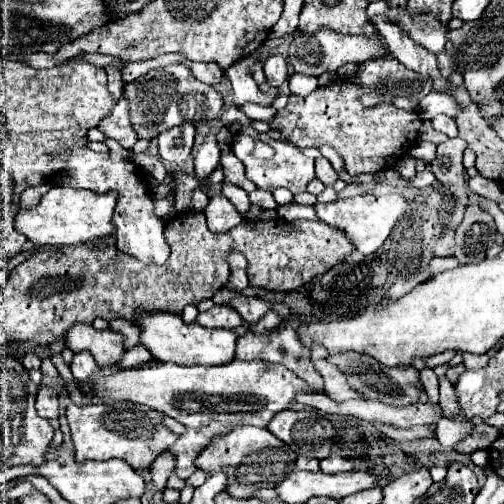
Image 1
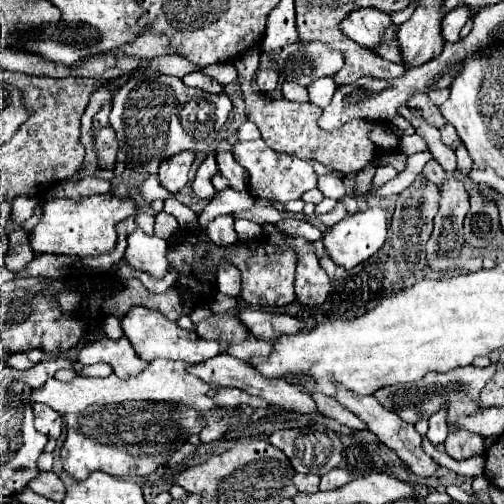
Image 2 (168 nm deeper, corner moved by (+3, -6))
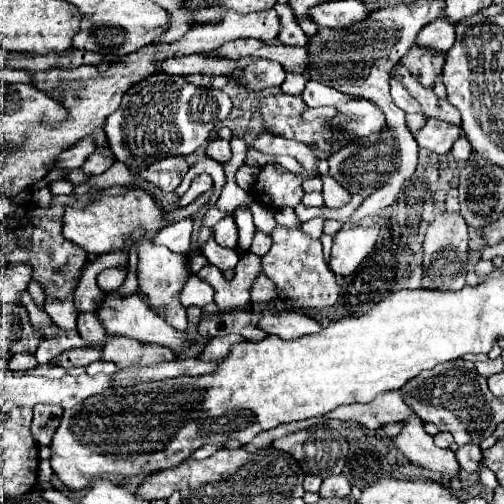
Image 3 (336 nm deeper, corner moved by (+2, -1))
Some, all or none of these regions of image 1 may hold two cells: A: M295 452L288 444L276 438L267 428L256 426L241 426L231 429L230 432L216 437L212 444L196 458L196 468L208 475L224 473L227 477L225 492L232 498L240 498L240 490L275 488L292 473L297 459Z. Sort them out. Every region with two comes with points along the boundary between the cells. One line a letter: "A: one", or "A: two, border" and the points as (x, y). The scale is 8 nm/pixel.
A: one

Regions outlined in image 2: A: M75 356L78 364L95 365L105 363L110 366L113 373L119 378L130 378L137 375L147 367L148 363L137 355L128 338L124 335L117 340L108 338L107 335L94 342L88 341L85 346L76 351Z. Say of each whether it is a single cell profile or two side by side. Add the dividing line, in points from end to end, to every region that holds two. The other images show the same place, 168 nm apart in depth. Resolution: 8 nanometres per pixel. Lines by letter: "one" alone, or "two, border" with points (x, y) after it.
A: one

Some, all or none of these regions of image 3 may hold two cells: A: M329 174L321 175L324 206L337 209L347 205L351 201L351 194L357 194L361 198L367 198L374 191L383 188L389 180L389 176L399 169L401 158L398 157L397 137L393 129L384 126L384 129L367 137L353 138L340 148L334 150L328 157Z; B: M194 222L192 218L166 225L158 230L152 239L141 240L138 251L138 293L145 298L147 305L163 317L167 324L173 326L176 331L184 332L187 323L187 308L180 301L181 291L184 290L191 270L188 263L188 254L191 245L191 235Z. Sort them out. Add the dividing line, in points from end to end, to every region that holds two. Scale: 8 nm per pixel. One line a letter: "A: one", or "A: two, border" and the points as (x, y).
A: two, border (328, 174), (340, 185), (351, 193)
B: two, border (150, 240), (156, 244), (162, 244), (174, 252), (187, 254)

